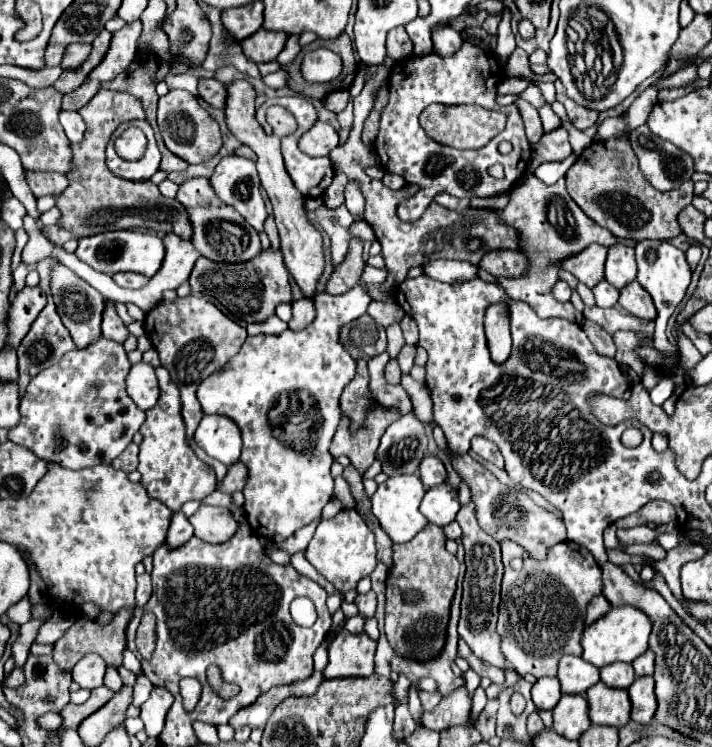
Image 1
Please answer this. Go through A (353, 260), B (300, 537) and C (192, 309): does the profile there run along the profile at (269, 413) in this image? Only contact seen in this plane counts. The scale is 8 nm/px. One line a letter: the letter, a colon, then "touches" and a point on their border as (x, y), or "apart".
A: touches (350, 288)
B: touches (295, 531)
C: touches (213, 373)

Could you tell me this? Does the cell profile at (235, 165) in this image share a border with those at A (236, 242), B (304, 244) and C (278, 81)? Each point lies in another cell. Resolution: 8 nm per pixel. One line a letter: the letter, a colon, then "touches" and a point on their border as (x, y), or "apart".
A: touches (232, 207)
B: touches (258, 175)
C: apart

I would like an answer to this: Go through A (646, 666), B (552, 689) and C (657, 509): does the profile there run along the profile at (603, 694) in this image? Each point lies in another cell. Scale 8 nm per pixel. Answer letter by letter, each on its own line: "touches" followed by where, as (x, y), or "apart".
A: apart
B: apart
C: apart

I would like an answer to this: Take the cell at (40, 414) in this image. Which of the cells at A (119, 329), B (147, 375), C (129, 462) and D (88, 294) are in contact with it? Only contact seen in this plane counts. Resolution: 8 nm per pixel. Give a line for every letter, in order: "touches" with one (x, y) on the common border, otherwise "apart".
A: touches (111, 339)
B: touches (128, 394)
C: touches (122, 452)
D: touches (88, 344)

